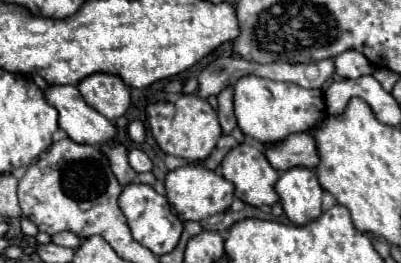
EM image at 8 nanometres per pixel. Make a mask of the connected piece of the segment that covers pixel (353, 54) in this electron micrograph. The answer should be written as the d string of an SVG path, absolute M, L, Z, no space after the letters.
M344 51L338 57L334 57L334 63L336 63L336 73L346 79L358 79L374 71L372 63L360 51Z

